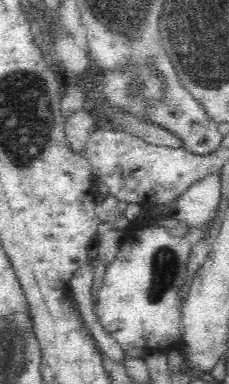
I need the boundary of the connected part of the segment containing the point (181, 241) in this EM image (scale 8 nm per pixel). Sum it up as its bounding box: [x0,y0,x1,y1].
[94,216,192,352]

